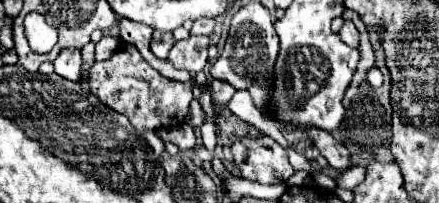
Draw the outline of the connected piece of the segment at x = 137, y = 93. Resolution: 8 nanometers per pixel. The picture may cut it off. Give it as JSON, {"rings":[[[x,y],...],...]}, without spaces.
{"rings":[[[123,44],[109,60],[95,62],[89,72],[91,94],[99,96],[99,100],[111,110],[127,116],[139,134],[145,134],[147,130],[181,126],[189,114],[193,86],[195,80],[179,82],[161,76],[143,60],[133,44]]]}

